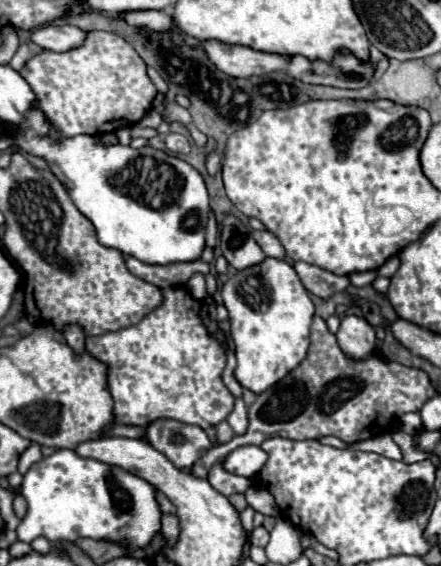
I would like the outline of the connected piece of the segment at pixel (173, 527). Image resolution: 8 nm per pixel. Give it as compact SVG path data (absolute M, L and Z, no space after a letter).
M165 514L161 524L163 524L161 534L167 538L167 546L169 546L169 544L173 544L173 540L177 540L177 532L179 532L179 520L177 520L177 516L173 516L173 514Z

